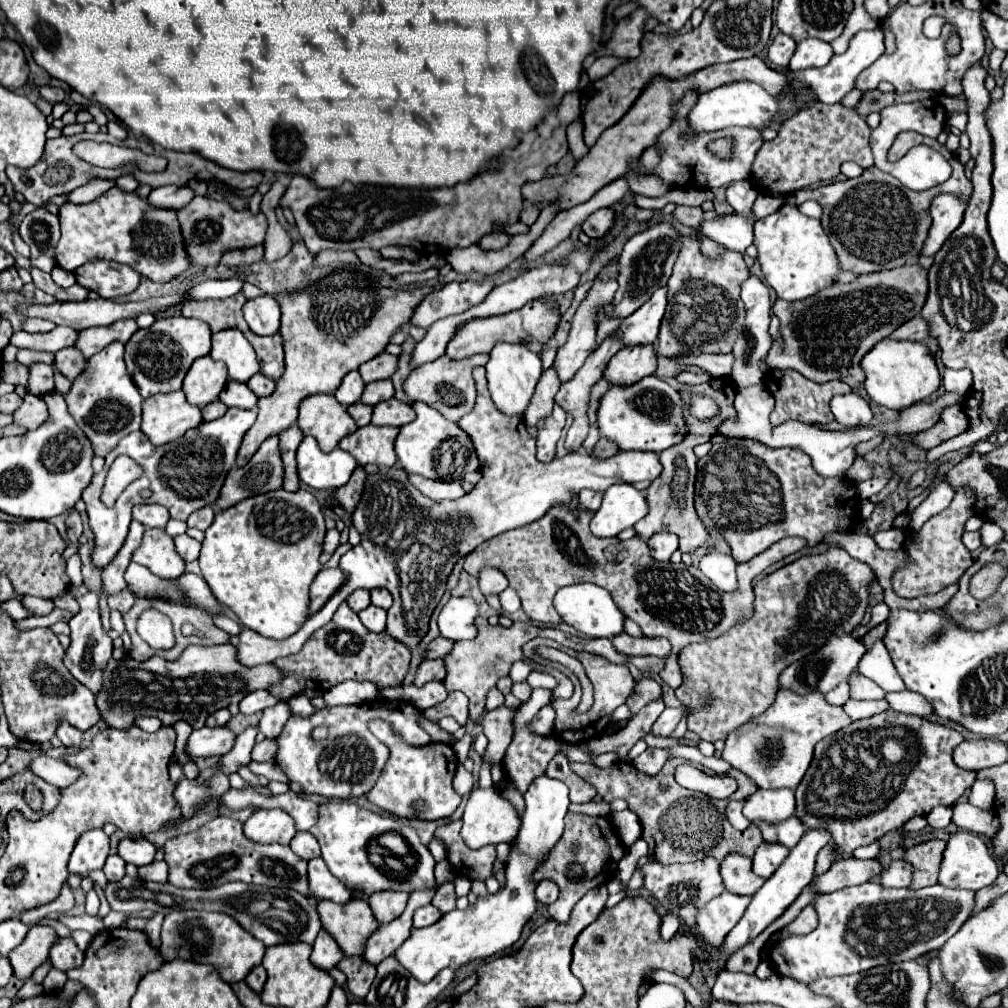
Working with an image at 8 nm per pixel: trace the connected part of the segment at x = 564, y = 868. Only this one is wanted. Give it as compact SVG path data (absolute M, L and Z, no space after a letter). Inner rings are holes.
M566 814L566 828L562 838L556 842L554 848L550 848L548 856L536 866L536 872L532 872L532 880L552 880L560 888L560 896L556 902L552 902L552 918L558 922L566 922L570 918L572 906L590 890L604 882L608 882L612 876L616 876L616 864L624 856L624 846L620 844L620 852L612 854L608 840L614 840L620 844L620 838L616 836L612 824L606 818L592 818L584 814ZM570 846L578 846L578 854L570 852Z

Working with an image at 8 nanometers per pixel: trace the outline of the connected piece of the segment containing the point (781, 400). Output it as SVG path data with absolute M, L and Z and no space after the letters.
M770 370L770 372L766 372L766 386L770 388L770 394L776 400L776 406L770 414L772 424L782 424L784 420L800 420L804 424L830 424L834 420L830 406L828 406L830 400L836 394L850 394L852 392L852 388L840 380L818 384L818 382L804 378L796 370Z

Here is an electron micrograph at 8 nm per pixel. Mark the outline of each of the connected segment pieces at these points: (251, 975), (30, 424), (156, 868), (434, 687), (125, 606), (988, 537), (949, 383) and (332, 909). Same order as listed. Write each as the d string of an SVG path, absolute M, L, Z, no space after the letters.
M256 966L252 968L252 972L248 972L248 976L244 978L244 982L254 990L254 992L260 992L264 982L266 982L266 970L262 966Z
M26 394L24 404L12 416L14 416L14 424L24 426L26 430L36 430L48 418L46 402L40 396Z
M152 862L148 866L140 866L138 874L142 880L152 880L152 882L168 882L168 864L162 862Z
M428 682L422 688L416 686L396 686L396 688L384 688L378 692L378 698L391 702L408 702L416 708L430 708L446 700L448 692L442 682Z
M122 590L118 594L112 594L108 596L108 608L110 610L118 610L118 612L128 612L132 608L132 604L136 602L136 596L132 596L132 592L128 590Z
M984 522L982 528L980 528L980 536L982 536L982 546L988 548L988 546L992 546L992 544L1002 542L1004 532L1002 532L996 524L988 524L988 522Z
M962 368L962 370L946 370L944 372L944 388L948 392L960 396L960 400L970 390L970 386L972 386L972 372L968 368Z
M320 900L316 904L322 928L336 940L346 956L360 956L364 940L378 928L370 906L364 900L350 900L346 904L336 904Z

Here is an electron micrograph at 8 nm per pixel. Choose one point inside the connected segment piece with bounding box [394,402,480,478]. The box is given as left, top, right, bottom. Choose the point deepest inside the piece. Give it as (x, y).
(416, 443)

